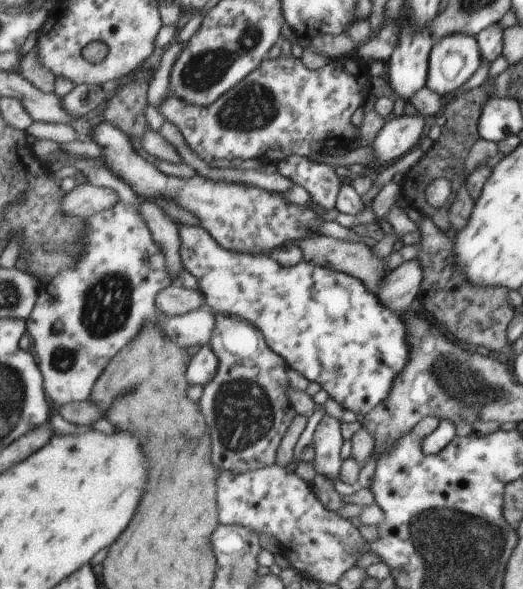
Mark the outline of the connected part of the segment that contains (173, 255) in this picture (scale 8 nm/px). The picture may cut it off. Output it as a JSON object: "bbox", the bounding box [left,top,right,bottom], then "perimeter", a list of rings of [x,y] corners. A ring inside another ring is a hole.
{"bbox":[139,198,184,281],"perimeter":[[[139,198],[141,205],[139,205],[139,211],[141,211],[141,217],[145,219],[147,227],[153,232],[154,239],[162,247],[162,251],[166,255],[167,259],[167,271],[171,273],[171,279],[177,281],[181,269],[184,265],[179,255],[179,247],[181,245],[181,239],[179,239],[179,231],[163,210],[157,203],[151,203],[151,201],[145,198]]]}

